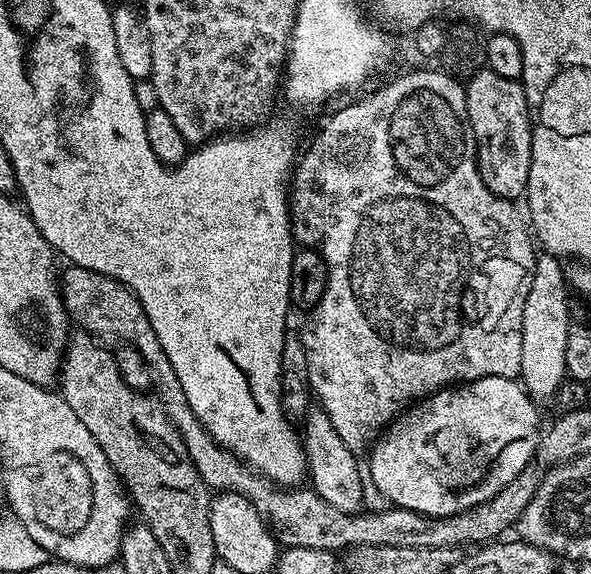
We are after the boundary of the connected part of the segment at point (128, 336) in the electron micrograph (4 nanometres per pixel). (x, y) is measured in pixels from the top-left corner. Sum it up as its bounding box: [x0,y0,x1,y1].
[58,266,537,554]

